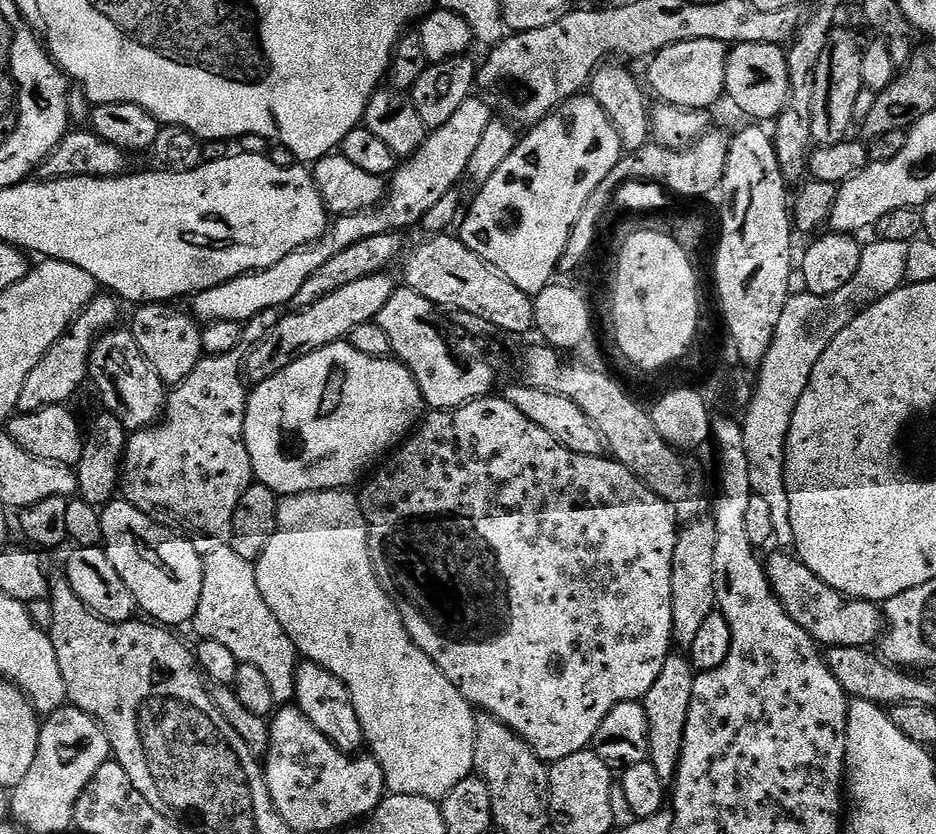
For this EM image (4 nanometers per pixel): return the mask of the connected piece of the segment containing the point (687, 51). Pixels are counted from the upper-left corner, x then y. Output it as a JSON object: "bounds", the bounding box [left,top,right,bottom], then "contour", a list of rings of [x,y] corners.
{"bounds":[647,40,729,109],"contour":[[[695,40],[694,42],[678,42],[674,46],[666,46],[662,51],[647,61],[648,84],[647,87],[657,92],[663,103],[672,105],[673,108],[703,108],[711,109],[711,104],[716,104],[725,95],[726,62],[728,61],[729,45],[713,40]]]}

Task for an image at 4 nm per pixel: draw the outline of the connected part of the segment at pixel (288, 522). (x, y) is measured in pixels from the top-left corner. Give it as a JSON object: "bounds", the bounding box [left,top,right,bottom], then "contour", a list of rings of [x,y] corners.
{"bounds":[255,491,476,801],"contour":[[[355,491],[338,492],[304,492],[301,496],[286,496],[279,501],[277,510],[277,529],[269,540],[265,552],[255,561],[258,590],[262,590],[262,598],[266,598],[266,606],[278,618],[282,630],[294,642],[297,653],[304,660],[313,660],[318,666],[330,670],[334,678],[338,678],[350,690],[350,698],[354,698],[354,706],[358,710],[358,722],[362,722],[367,751],[380,763],[384,771],[384,786],[394,796],[421,796],[427,800],[441,801],[458,782],[473,775],[474,738],[476,737],[476,712],[466,698],[448,679],[434,666],[431,658],[410,638],[406,626],[402,622],[402,614],[398,614],[398,606],[386,594],[386,590],[378,582],[376,571],[370,558],[368,545],[368,523],[360,509],[360,497]]]}

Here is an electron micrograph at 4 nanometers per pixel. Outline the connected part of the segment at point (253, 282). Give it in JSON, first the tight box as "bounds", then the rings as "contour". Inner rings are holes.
{"bounds":[190,98,493,325],"contour":[[[469,98],[466,102],[462,102],[461,108],[450,117],[450,122],[446,122],[446,126],[431,129],[422,147],[412,156],[407,157],[392,173],[382,207],[370,212],[359,212],[353,216],[341,216],[333,219],[328,231],[320,239],[309,244],[307,248],[299,248],[286,254],[286,258],[282,258],[282,262],[274,262],[274,266],[264,268],[260,272],[247,272],[245,276],[239,276],[230,282],[222,282],[205,292],[196,293],[190,300],[192,315],[196,317],[197,321],[204,324],[212,324],[215,320],[225,320],[243,325],[244,321],[254,318],[258,314],[283,309],[283,304],[291,305],[294,294],[298,294],[298,290],[302,290],[306,278],[310,278],[310,274],[314,274],[314,270],[318,270],[323,264],[330,262],[330,258],[334,258],[334,254],[342,254],[342,250],[346,250],[346,246],[354,246],[354,242],[362,242],[366,238],[387,236],[393,230],[400,230],[396,228],[412,228],[415,224],[417,227],[426,218],[428,211],[436,203],[442,202],[442,198],[446,198],[446,194],[454,191],[457,187],[456,183],[460,178],[462,180],[465,177],[470,166],[470,158],[474,158],[474,150],[478,150],[478,141],[482,139],[486,126],[490,126],[493,118],[493,109],[489,108],[483,99]]]}

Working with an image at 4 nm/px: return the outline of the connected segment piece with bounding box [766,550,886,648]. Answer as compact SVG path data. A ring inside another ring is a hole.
M776 550L766 560L768 581L786 614L806 630L812 639L821 646L837 648L838 646L858 646L868 648L879 641L886 625L881 609L871 600L854 600L844 596L838 590L826 586L814 570L810 570L799 558ZM784 555L784 556L783 556ZM789 555L789 556L788 556Z

